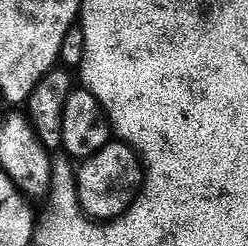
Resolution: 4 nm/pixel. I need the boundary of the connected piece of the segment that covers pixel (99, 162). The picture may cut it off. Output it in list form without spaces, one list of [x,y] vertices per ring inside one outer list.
[[[112,139],[100,151],[96,151],[96,155],[85,158],[79,165],[82,166],[76,172],[78,202],[83,214],[92,221],[105,223],[124,216],[142,191],[142,162],[132,146],[125,145],[123,141]]]

